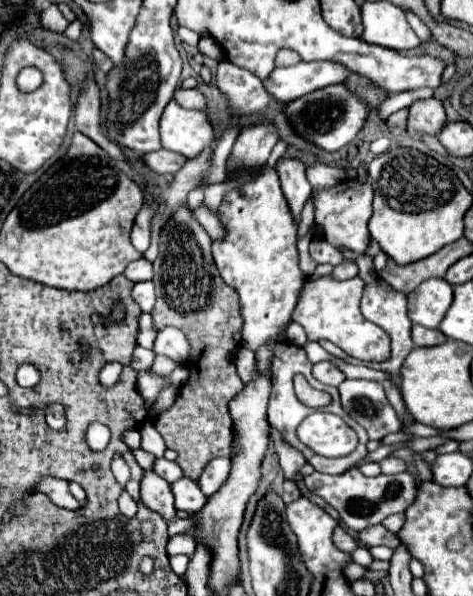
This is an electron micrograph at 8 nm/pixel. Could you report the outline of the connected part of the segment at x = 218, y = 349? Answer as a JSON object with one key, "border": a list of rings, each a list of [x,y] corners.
{"border":[[[181,205],[171,221],[165,221],[153,271],[157,305],[151,317],[155,327],[179,327],[191,343],[191,359],[187,363],[189,379],[181,387],[175,405],[155,419],[155,429],[165,439],[165,445],[179,453],[177,463],[183,473],[197,481],[211,459],[229,455],[229,443],[233,441],[227,403],[243,389],[243,381],[235,365],[227,361],[227,355],[241,343],[243,319],[239,315],[239,295],[219,277],[211,257],[211,237],[187,205]]]}

